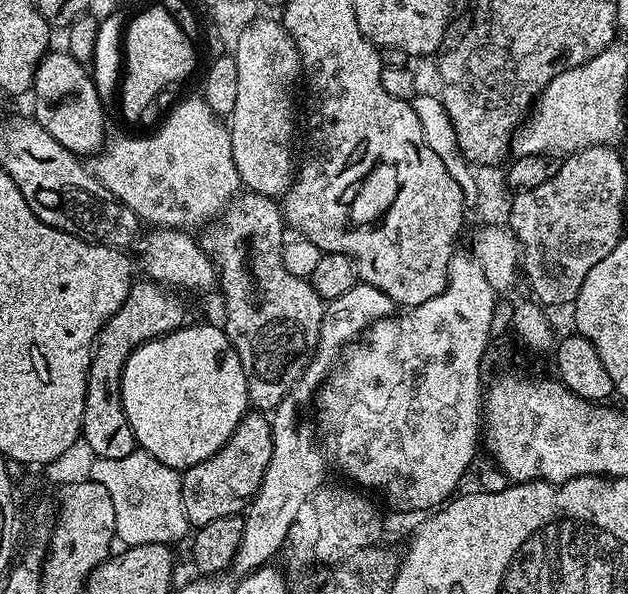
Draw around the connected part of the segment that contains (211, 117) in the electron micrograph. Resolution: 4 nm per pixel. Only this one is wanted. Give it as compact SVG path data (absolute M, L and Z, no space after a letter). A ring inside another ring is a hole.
M201 97L195 99L186 99L183 103L178 103L170 111L170 116L159 125L158 131L154 131L151 135L142 135L139 139L114 139L103 146L100 154L93 160L92 174L104 184L114 196L119 199L128 209L132 209L132 213L138 215L139 220L143 224L153 225L154 227L177 227L179 229L195 229L201 228L203 225L209 224L215 217L221 216L222 212L230 206L232 200L239 194L240 180L236 171L236 161L232 159L232 137L230 136L230 128L225 122L207 105L206 100Z

